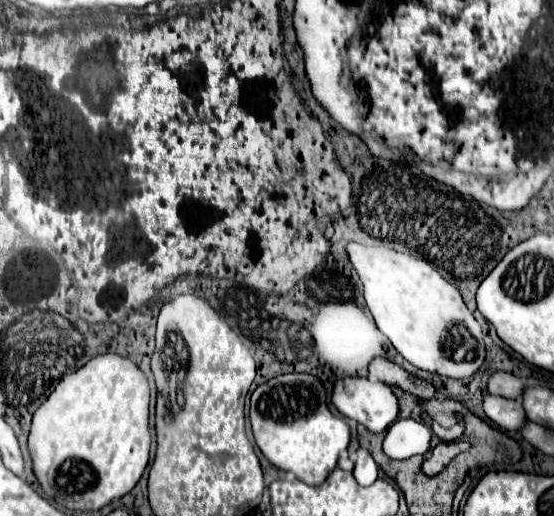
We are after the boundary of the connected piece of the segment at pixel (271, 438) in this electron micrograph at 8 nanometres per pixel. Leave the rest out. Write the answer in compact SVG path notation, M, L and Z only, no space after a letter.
M304 372L282 374L258 386L250 400L254 440L276 468L292 472L314 486L322 484L336 470L340 452L350 444L350 426L328 410L328 394L320 378Z

